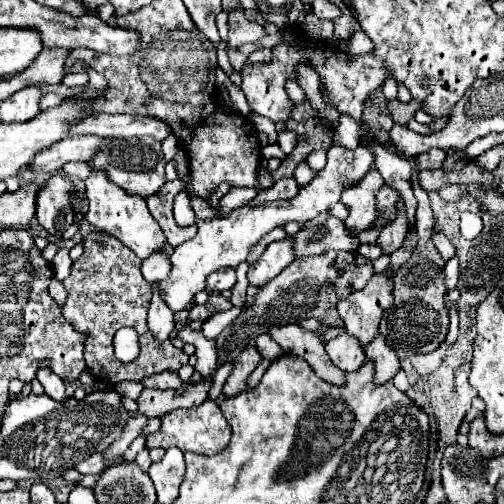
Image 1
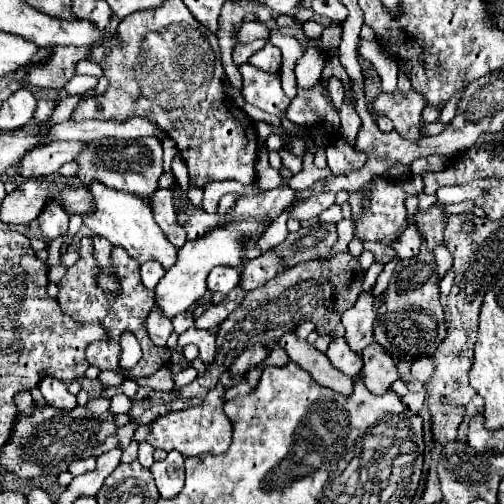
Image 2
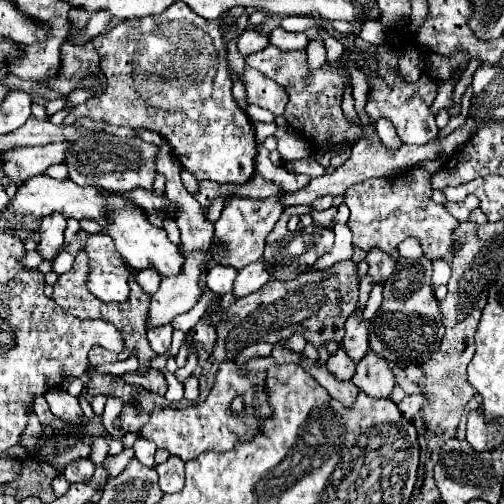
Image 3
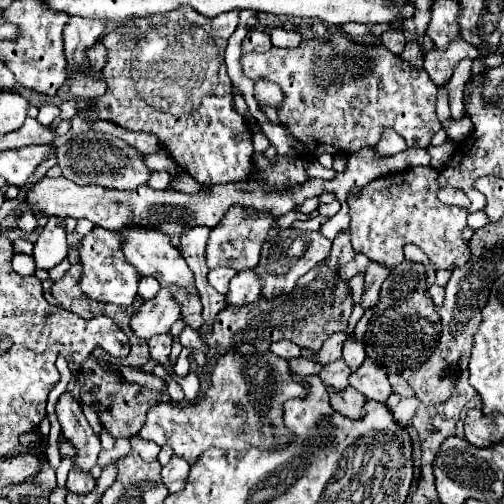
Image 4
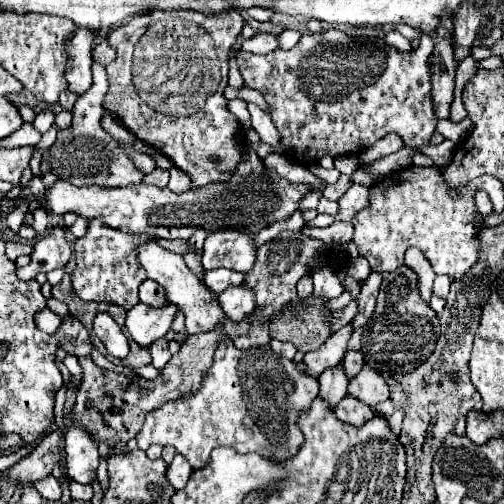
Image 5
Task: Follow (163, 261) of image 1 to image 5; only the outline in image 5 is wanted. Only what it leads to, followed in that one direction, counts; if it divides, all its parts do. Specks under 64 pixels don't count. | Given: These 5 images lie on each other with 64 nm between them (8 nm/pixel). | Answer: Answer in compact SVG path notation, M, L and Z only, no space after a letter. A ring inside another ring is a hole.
M144 280L140 284L140 302L152 304L152 306L164 306L168 302L168 298L160 284L156 284L154 280Z

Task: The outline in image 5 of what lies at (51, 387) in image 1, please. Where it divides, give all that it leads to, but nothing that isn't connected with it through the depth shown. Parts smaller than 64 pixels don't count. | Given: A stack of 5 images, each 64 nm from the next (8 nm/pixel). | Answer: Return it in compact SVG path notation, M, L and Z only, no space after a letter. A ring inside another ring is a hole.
M70 422L66 430L66 460L68 460L68 474L70 478L86 484L96 478L98 468L98 444L76 424Z

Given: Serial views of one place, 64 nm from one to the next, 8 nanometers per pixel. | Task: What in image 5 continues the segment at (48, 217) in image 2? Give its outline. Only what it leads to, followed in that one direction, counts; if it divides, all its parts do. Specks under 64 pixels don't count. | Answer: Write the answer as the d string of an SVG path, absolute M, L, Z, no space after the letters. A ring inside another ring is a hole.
M62 226L48 228L48 234L36 240L34 250L32 250L32 262L26 268L18 270L18 278L32 280L40 272L50 272L54 268L66 266L72 250L64 234L66 230Z

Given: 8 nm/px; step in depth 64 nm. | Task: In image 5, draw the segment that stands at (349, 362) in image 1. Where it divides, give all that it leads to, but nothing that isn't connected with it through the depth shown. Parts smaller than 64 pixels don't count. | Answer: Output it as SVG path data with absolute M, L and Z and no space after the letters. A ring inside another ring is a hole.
M338 364L334 368L326 368L320 378L320 396L328 402L328 406L332 408L334 404L338 404L344 396L346 396L346 388L348 388L348 376L344 372L344 368Z

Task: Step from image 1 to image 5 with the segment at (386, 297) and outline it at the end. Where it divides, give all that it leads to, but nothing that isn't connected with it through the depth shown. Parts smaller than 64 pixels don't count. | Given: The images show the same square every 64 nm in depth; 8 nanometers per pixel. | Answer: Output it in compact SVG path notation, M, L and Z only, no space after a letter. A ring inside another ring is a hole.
M348 350L346 352L346 356L344 356L344 368L346 368L346 374L348 374L348 378L354 378L360 370L362 370L362 366L364 366L364 356L362 356L362 352L356 352L356 350Z

